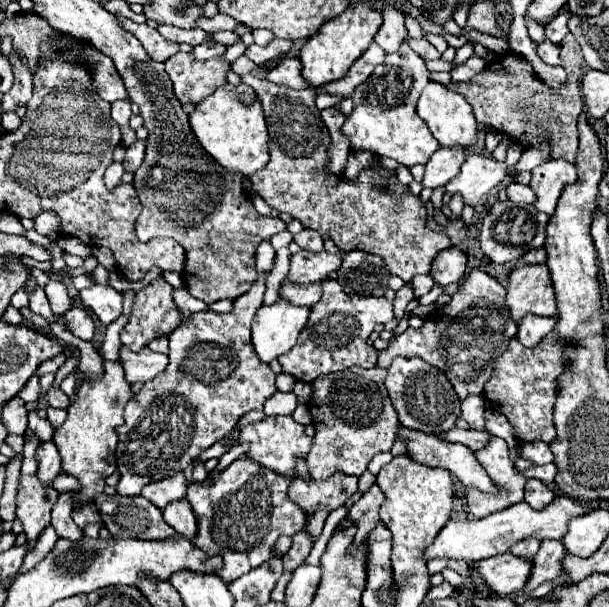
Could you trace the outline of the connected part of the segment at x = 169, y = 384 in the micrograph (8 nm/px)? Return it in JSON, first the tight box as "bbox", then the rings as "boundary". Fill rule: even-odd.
{"bbox":[116,240,276,496],"boundary":[[[262,240],[256,248],[258,278],[244,296],[234,300],[232,310],[224,314],[196,312],[192,320],[168,336],[168,368],[146,382],[124,408],[124,424],[118,428],[116,444],[120,472],[116,492],[120,496],[140,496],[146,484],[182,472],[206,448],[228,436],[244,414],[262,410],[264,402],[276,392],[276,374],[256,356],[250,340],[250,322],[262,306],[266,274],[272,268],[274,248],[270,240]]]}

